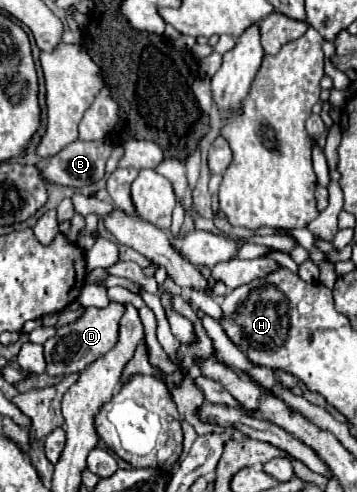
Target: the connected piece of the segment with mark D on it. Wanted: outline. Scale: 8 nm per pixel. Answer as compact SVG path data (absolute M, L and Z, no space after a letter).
M109 303L103 309L85 307L83 315L75 323L59 327L55 337L51 337L45 343L45 361L47 361L45 373L51 377L65 377L67 373L79 373L85 369L85 365L91 365L93 361L103 357L107 351L111 351L117 343L119 323L123 313L125 313L123 303Z

